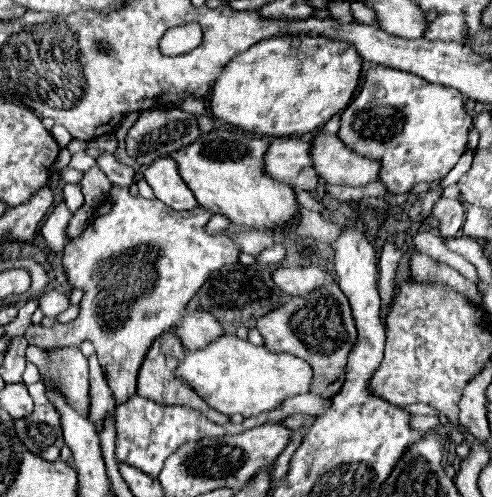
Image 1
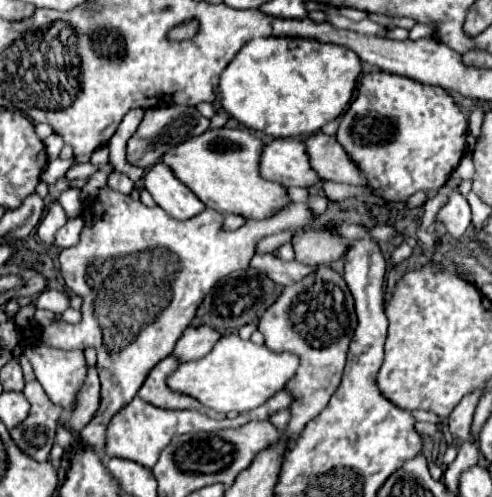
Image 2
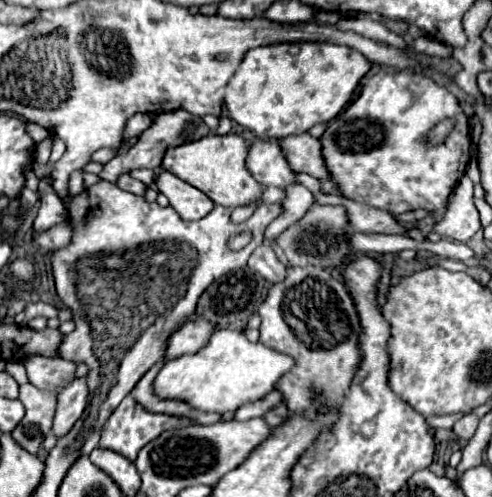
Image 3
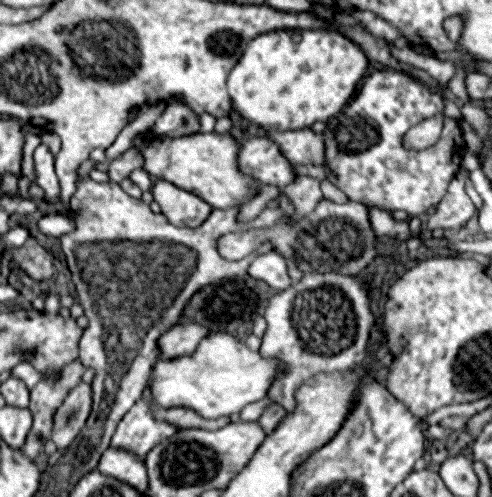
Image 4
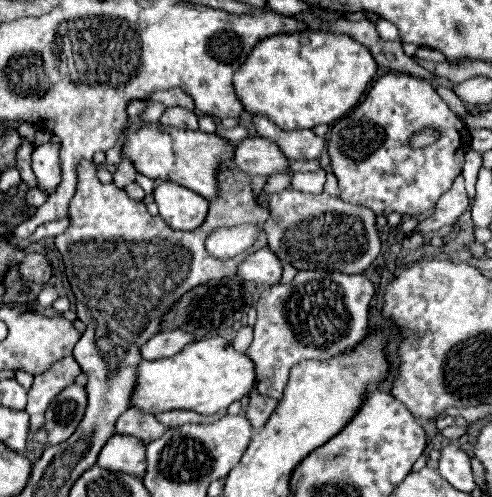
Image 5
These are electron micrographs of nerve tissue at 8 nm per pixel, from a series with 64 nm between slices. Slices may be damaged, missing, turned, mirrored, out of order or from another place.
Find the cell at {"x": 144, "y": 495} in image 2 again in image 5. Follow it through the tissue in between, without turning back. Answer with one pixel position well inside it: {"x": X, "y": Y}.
{"x": 126, "y": 454}

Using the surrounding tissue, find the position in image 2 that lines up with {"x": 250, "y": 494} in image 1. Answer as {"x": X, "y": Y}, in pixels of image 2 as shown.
{"x": 248, "y": 490}

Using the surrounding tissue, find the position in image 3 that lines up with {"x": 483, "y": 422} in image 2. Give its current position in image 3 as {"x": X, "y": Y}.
{"x": 491, "y": 426}

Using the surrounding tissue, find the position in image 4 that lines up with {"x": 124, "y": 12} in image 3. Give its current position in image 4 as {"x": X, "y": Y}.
{"x": 125, "y": 4}

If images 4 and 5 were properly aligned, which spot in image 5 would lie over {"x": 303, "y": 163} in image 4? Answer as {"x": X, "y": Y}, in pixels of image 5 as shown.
{"x": 307, "y": 164}

